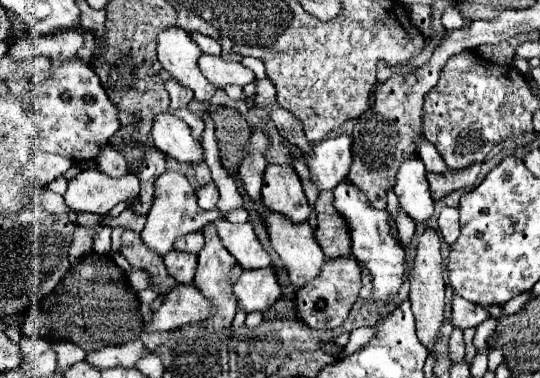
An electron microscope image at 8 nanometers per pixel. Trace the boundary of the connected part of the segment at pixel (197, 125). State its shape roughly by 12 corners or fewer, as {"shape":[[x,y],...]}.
{"shape":[[187,108],[169,112],[190,126],[196,140],[202,138],[205,125],[202,119],[195,116]]}

